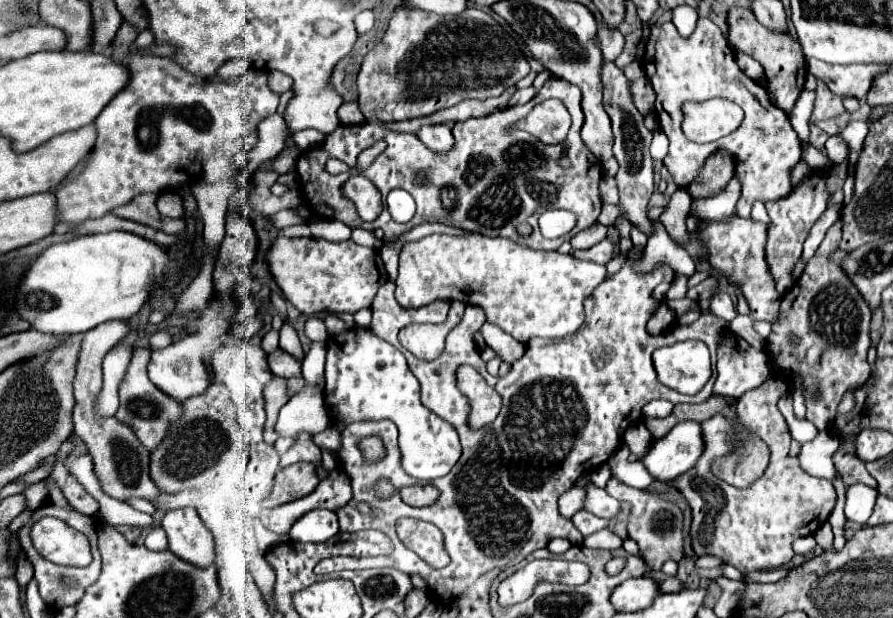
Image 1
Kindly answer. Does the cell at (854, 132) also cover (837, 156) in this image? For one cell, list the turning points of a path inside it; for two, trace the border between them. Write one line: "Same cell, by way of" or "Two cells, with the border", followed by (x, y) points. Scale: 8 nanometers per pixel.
Two cells, with the border (838, 134), (838, 136), (841, 139), (843, 139), (843, 141), (848, 145), (848, 148), (850, 149), (850, 156), (848, 160)

